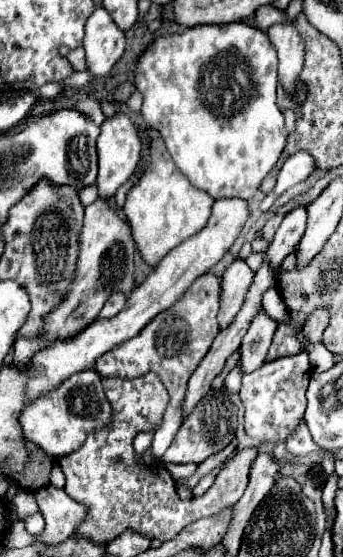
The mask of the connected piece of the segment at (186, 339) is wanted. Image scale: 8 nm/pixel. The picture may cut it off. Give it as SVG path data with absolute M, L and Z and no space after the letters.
M206 273L198 277L190 289L166 311L158 313L136 337L130 341L120 343L110 353L104 353L96 361L96 371L102 377L122 377L122 379L134 379L140 375L146 375L148 371L154 371L162 377L162 383L168 389L170 403L164 413L162 425L154 433L152 441L152 453L162 459L162 453L170 447L174 435L178 433L182 425L182 403L186 397L186 385L190 375L196 371L204 355L208 353L214 337L220 331L220 325L216 321L218 307L220 307L220 279L212 273Z

